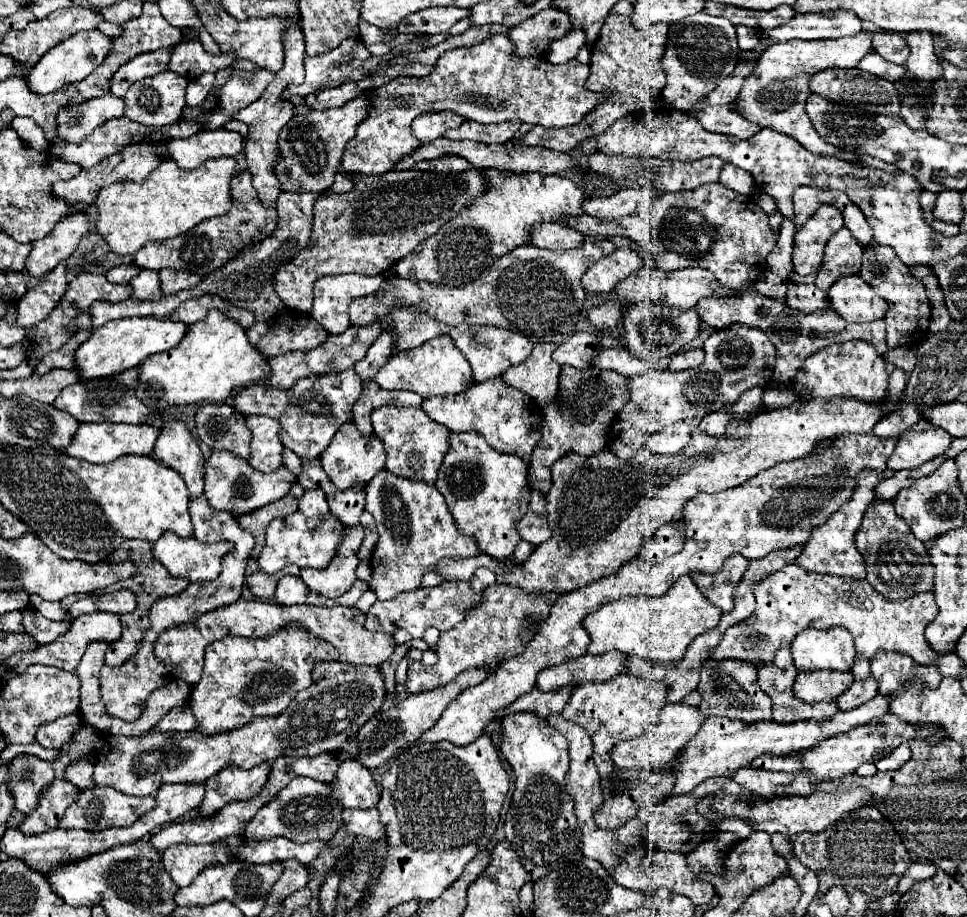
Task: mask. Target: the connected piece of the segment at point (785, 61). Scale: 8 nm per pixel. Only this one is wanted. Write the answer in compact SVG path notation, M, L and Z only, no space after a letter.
M860 32L850 38L836 38L836 40L788 40L782 44L772 44L758 60L758 66L754 72L744 80L740 98L730 104L732 110L740 112L746 120L752 120L754 124L760 124L762 128L772 128L776 132L792 136L796 142L800 142L806 150L810 150L816 156L834 156L844 162L862 164L866 168L878 168L890 174L902 174L894 164L876 160L872 156L858 156L848 154L832 144L828 144L820 134L814 132L808 114L804 112L804 104L808 98L808 80L828 68L854 68L866 54L872 52L872 34Z

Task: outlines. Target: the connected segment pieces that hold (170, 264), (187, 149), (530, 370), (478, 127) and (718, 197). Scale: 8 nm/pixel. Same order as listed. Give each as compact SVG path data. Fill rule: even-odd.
M240 172L238 176L232 178L232 208L224 216L208 218L202 224L196 224L190 232L184 236L178 236L176 240L164 240L164 242L152 242L140 248L134 256L134 264L138 268L148 268L148 270L160 270L160 268L174 268L174 270L184 270L184 272L196 272L196 274L210 274L228 260L232 260L238 252L242 252L248 246L258 244L260 240L268 238L276 224L278 224L278 214L276 210L268 210L260 204L256 190L252 188L252 176L250 172Z
M226 128L204 130L184 140L168 140L168 146L156 148L156 154L174 160L182 170L192 170L210 158L236 156L242 150L242 136Z
M536 344L530 358L524 364L516 364L502 374L502 378L534 398L538 404L546 404L556 396L560 366L552 360L556 344Z
M466 120L462 126L448 130L444 136L450 140L474 140L474 142L484 142L484 144L502 144L508 142L516 136L520 130L522 120L510 120L510 122L500 122L500 124L480 124Z
M704 184L692 192L664 194L660 198L654 198L638 206L638 210L626 218L600 220L588 214L580 214L580 216L566 216L564 224L594 240L626 236L638 242L644 250L648 250L656 260L658 268L666 268L666 270L678 270L678 268L690 268L690 266L708 268L710 272L714 272L720 284L728 288L740 288L740 284L748 284L748 276L760 276L766 270L766 256L770 254L778 238L776 234L772 234L768 226L768 214L754 200L750 200L748 196L736 194L730 188L724 188L722 184Z

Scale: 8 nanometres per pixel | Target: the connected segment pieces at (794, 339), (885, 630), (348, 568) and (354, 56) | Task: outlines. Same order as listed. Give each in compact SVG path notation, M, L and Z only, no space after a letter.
M752 292L752 296L744 296L744 300L700 300L696 306L700 312L700 318L714 330L726 330L736 324L746 324L752 328L760 328L768 334L770 342L776 348L776 364L774 364L774 382L790 382L792 374L800 368L802 360L808 358L808 354L826 348L828 344L848 342L848 340L866 340L870 342L876 352L882 356L886 352L886 340L884 340L884 320L874 320L868 324L848 324L846 320L840 320L832 308L814 312L814 314L802 314L784 302L776 302L772 298L766 298L758 292Z
M792 564L792 566L784 566L782 570L762 578L760 582L756 582L753 593L757 603L753 615L726 630L722 642L712 652L716 658L740 658L740 660L748 660L752 664L760 664L764 660L772 660L776 648L780 648L780 644L790 644L796 638L796 634L800 634L804 628L830 630L830 628L842 626L852 634L856 652L868 660L880 650L908 654L918 664L932 664L932 660L936 660L936 652L932 652L932 648L928 648L928 642L924 640L924 628L936 618L936 602L934 602L932 592L922 592L922 594L916 594L906 600L886 600L866 580L822 576L822 574L808 572L808 570Z
M360 524L346 526L344 538L336 550L336 556L324 570L300 570L300 578L304 584L320 596L338 598L356 582L356 566L358 556L356 548L360 548L364 540L364 528Z
M348 38L340 48L334 48L332 52L320 54L320 56L306 56L306 80L302 86L290 86L284 90L284 98L290 100L290 96L308 96L318 94L322 90L340 86L344 82L356 82L362 76L366 76L362 64L368 60L368 50L358 38Z

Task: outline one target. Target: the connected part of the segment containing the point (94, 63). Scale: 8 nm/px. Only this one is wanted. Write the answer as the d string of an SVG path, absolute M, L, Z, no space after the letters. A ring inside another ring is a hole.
M100 30L78 32L76 36L56 44L56 48L52 48L52 52L48 52L48 56L42 56L40 64L36 64L36 68L32 68L32 72L28 74L26 82L28 82L30 92L44 96L44 94L58 92L68 84L84 80L88 74L92 74L102 64L102 60L108 56L110 48L112 48L112 38L104 36Z

